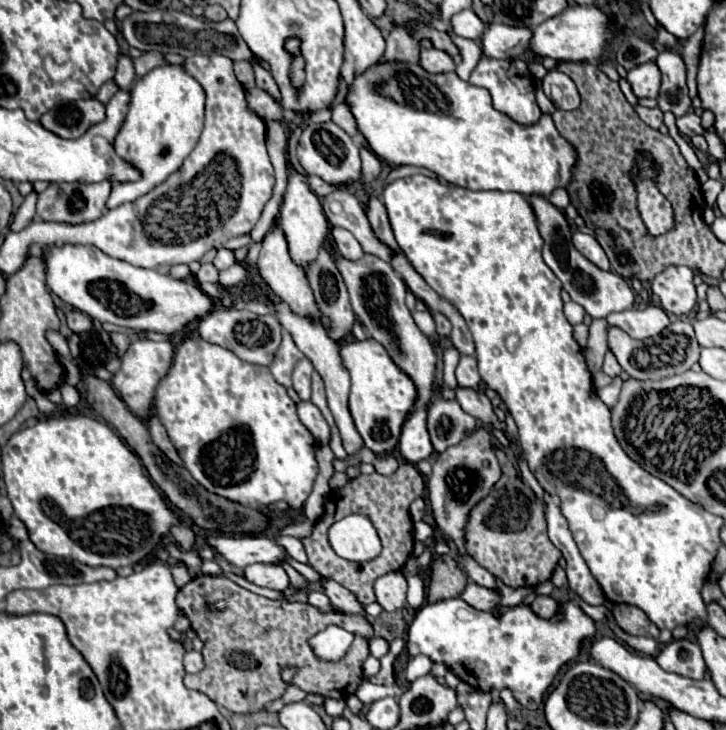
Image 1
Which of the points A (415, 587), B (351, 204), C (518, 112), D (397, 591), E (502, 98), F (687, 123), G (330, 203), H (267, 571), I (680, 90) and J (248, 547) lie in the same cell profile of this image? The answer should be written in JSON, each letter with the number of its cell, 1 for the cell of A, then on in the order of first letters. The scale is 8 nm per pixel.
{"A":1,"B":2,"C":3,"D":4,"E":3,"F":5,"G":2,"H":6,"I":7,"J":8}

